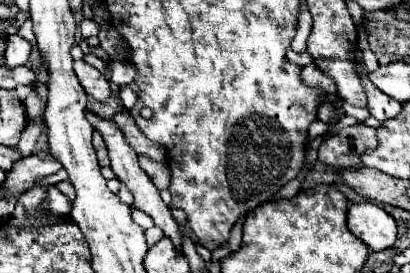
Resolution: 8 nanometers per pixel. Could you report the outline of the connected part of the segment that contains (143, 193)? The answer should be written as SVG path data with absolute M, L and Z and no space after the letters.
M85 112L85 116L87 116L87 120L91 122L91 126L103 136L103 140L105 140L105 144L107 144L107 150L109 150L109 160L111 160L111 168L113 168L113 172L117 174L117 178L121 180L121 182L125 182L127 184L127 188L133 192L133 196L135 196L135 200L133 200L133 206L135 208L139 208L139 210L143 210L143 212L147 212L153 220L155 220L155 226L159 226L159 228L163 228L163 232L165 232L165 236L169 236L171 240L175 240L175 246L177 248L181 248L181 234L179 234L179 226L177 226L177 222L173 220L173 216L171 216L171 210L169 210L169 206L161 200L161 196L159 196L159 190L157 190L157 186L151 182L151 178L141 170L141 166L139 166L139 162L137 162L137 154L135 154L135 150L131 148L131 144L125 140L125 136L123 136L123 132L119 130L119 126L113 122L113 120L107 120L107 118L101 118L101 116L97 116L97 114L93 114L93 112Z

